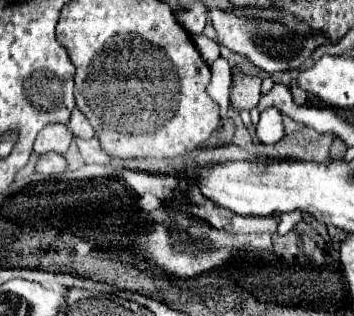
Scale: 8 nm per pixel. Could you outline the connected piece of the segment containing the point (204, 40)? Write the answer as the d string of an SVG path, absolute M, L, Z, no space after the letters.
M194 35L194 37L192 37L192 43L196 45L196 49L200 51L202 59L204 59L208 65L212 65L212 63L218 59L218 43L216 43L216 41L208 39L206 35Z

